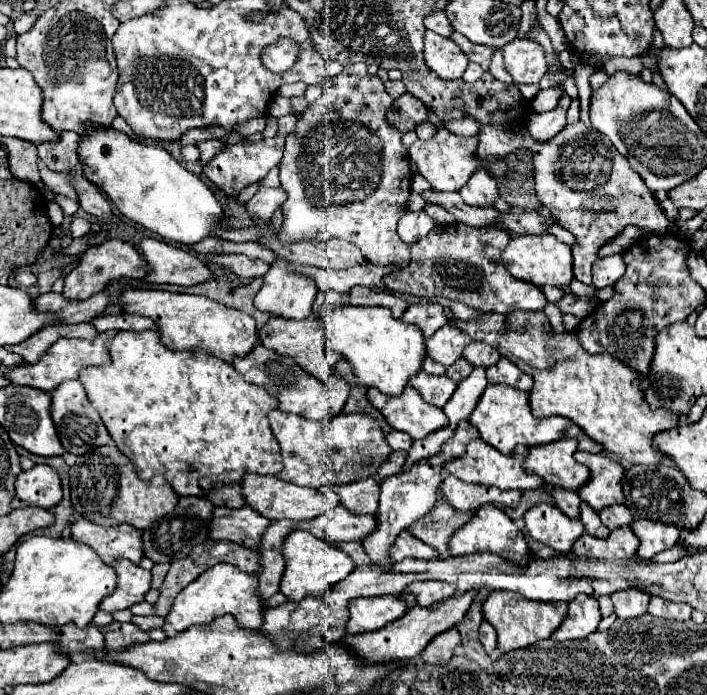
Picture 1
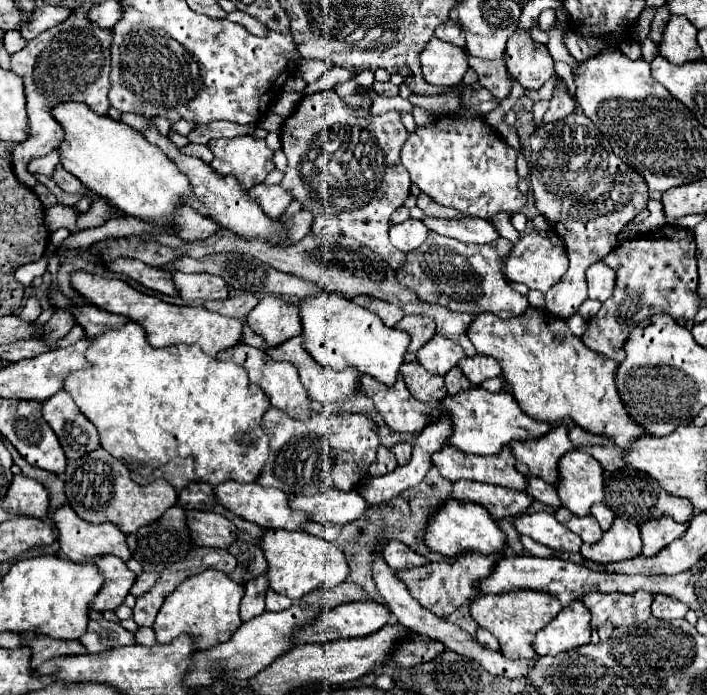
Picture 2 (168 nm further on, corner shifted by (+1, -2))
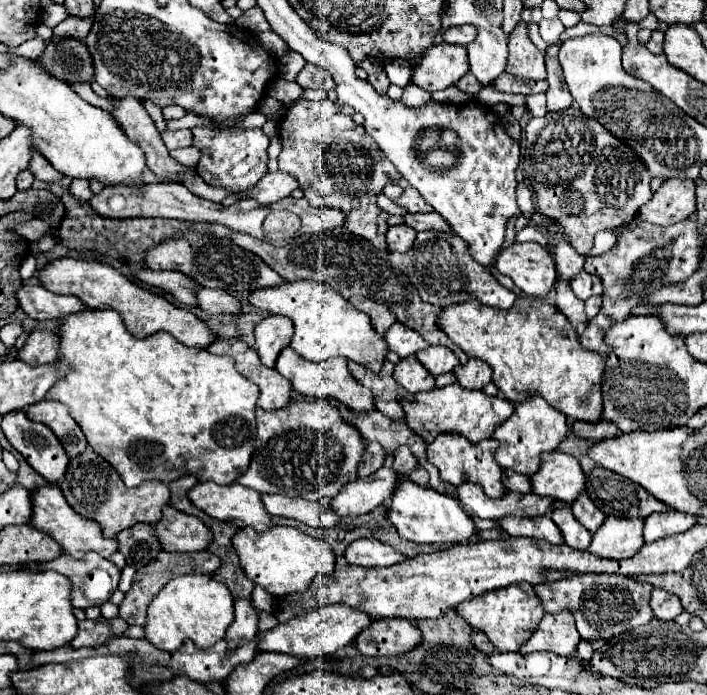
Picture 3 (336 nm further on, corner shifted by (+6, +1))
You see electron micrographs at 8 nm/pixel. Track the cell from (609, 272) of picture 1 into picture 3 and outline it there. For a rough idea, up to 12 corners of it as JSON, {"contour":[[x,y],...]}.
{"contour":[[582,270],[572,280],[572,292],[586,300],[602,294],[602,280]]}

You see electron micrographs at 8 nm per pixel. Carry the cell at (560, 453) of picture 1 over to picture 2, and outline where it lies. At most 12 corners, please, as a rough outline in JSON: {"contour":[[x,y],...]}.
{"contour":[[565,425],[511,443],[521,475],[557,483],[559,457],[571,449]]}

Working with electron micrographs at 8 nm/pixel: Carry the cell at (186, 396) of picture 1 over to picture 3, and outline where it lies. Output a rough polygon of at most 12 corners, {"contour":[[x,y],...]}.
{"contour":[[62,318],[62,400],[124,484],[232,484],[258,386],[230,356]]}

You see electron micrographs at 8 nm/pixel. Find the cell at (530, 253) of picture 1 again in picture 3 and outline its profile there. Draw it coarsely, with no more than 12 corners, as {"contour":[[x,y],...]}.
{"contour":[[514,242],[496,268],[528,296],[546,296],[556,282],[550,252]]}

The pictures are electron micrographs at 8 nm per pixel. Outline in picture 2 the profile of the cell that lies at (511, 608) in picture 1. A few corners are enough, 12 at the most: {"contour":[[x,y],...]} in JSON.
{"contour":[[541,591],[479,595],[473,621],[509,659],[533,659],[535,633],[563,607]]}

